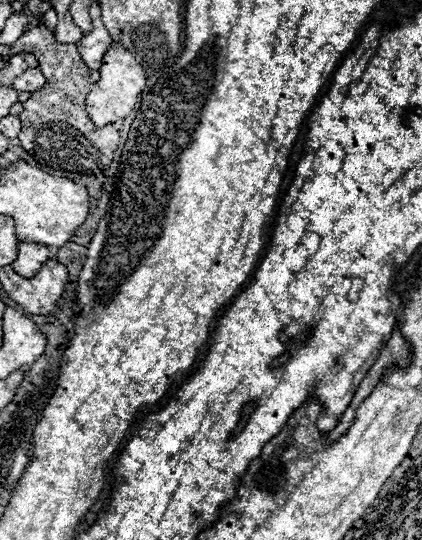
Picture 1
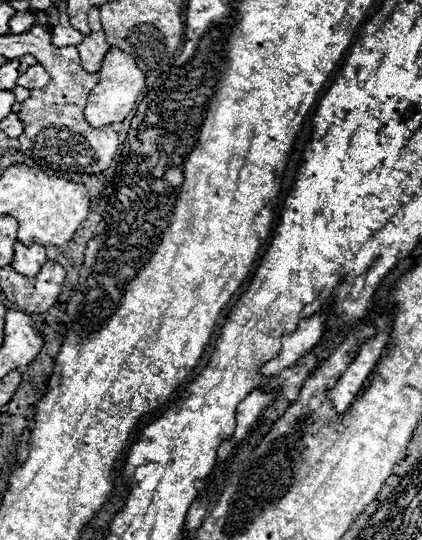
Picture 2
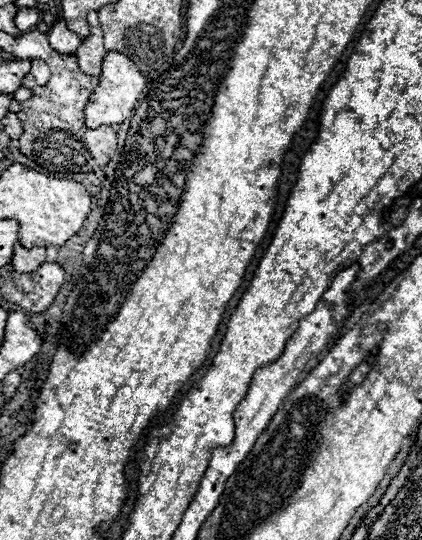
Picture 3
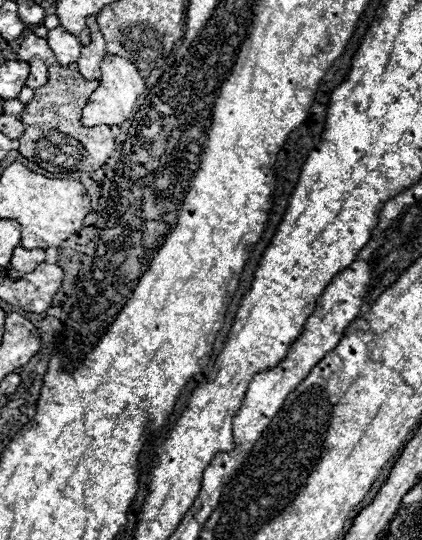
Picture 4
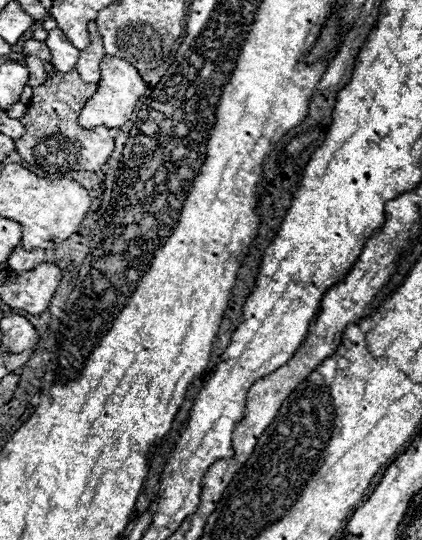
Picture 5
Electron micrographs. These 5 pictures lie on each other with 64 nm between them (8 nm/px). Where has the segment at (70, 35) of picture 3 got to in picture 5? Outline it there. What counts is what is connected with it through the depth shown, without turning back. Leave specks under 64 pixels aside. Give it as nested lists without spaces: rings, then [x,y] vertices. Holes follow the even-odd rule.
[[[54,28],[52,32],[48,32],[46,38],[46,46],[52,52],[52,64],[58,72],[70,72],[76,66],[76,60],[80,56],[80,50],[76,50],[74,46],[70,46],[68,38],[64,36],[62,30]]]

